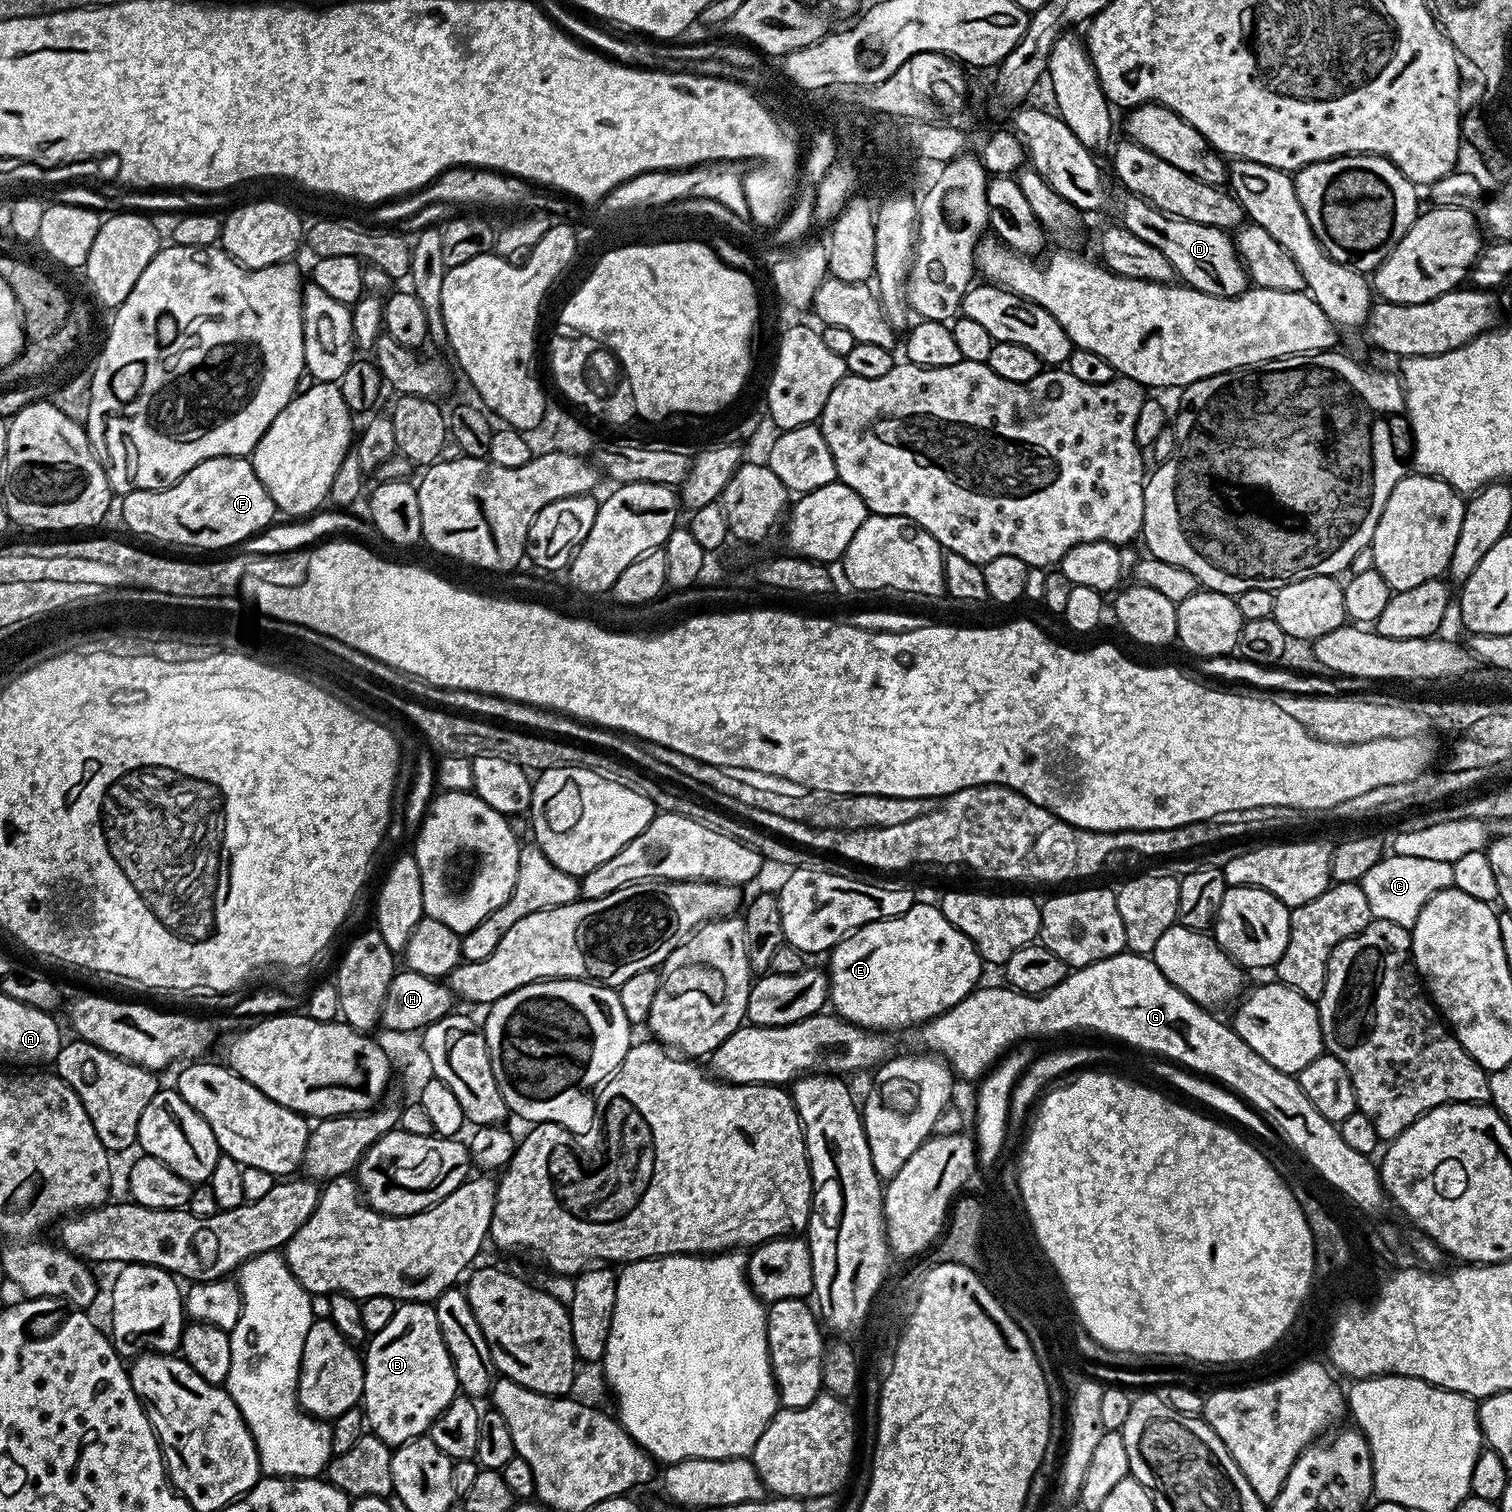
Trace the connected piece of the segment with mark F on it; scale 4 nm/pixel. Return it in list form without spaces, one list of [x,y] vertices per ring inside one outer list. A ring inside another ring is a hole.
[[[219,456],[198,462],[178,482],[158,490],[123,493],[120,516],[136,536],[185,544],[188,548],[232,548],[264,531],[277,519],[276,504],[258,478],[251,459]]]

